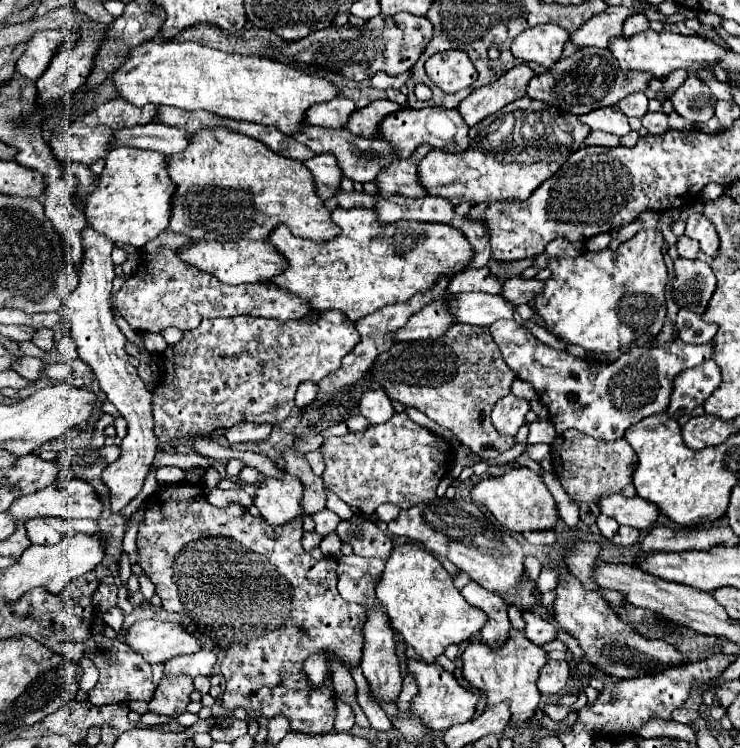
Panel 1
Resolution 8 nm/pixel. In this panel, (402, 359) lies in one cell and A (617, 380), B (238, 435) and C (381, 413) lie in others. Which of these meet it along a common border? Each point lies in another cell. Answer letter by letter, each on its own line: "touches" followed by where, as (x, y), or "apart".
A: touches (501, 353)
B: apart
C: touches (386, 393)

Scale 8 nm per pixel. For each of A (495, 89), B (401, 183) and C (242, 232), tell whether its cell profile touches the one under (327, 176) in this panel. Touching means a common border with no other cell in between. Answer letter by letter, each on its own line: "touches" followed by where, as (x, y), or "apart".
A: apart
B: apart
C: touches (312, 181)

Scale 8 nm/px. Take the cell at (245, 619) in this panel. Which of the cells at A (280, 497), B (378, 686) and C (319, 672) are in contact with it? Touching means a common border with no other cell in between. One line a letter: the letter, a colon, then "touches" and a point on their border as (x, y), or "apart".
A: touches (278, 525)
B: touches (362, 635)
C: touches (306, 673)

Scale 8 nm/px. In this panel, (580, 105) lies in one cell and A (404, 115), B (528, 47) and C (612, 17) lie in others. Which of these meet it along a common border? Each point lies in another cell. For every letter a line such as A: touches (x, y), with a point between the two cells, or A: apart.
A: apart
B: touches (554, 63)
C: touches (593, 46)

